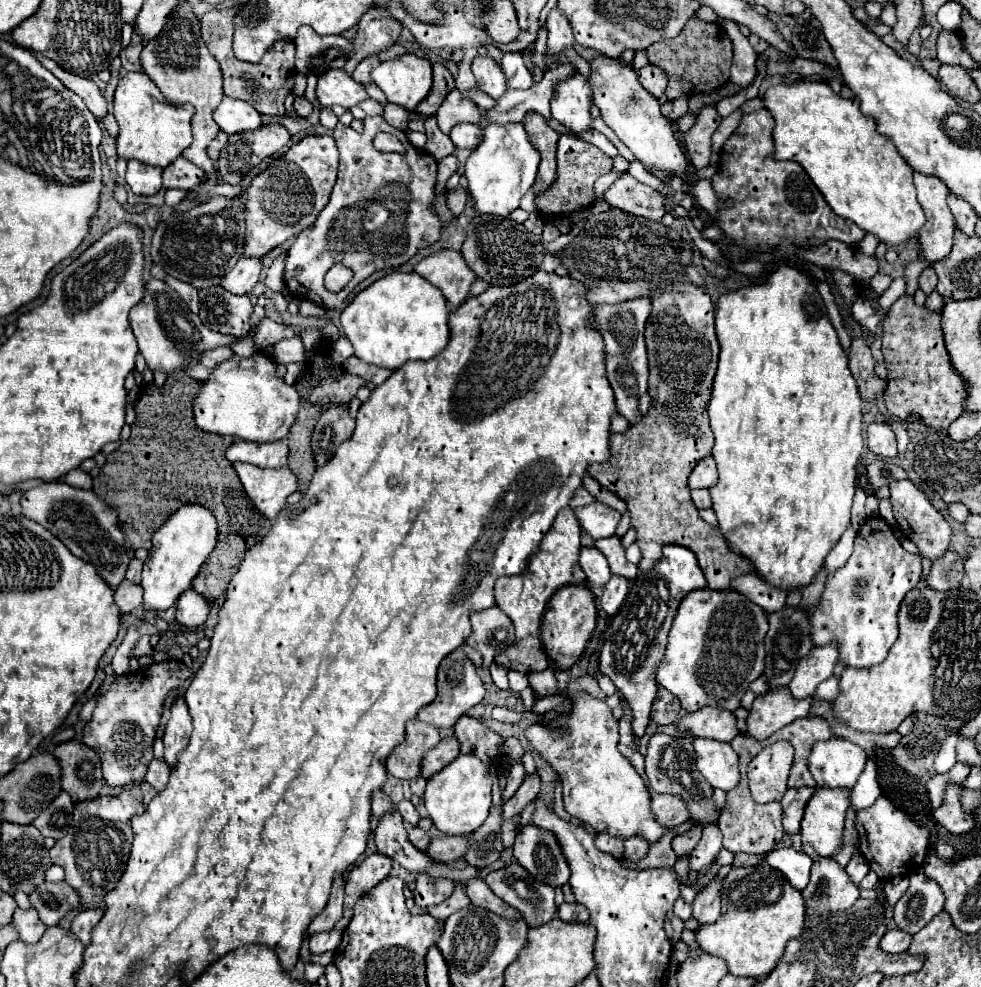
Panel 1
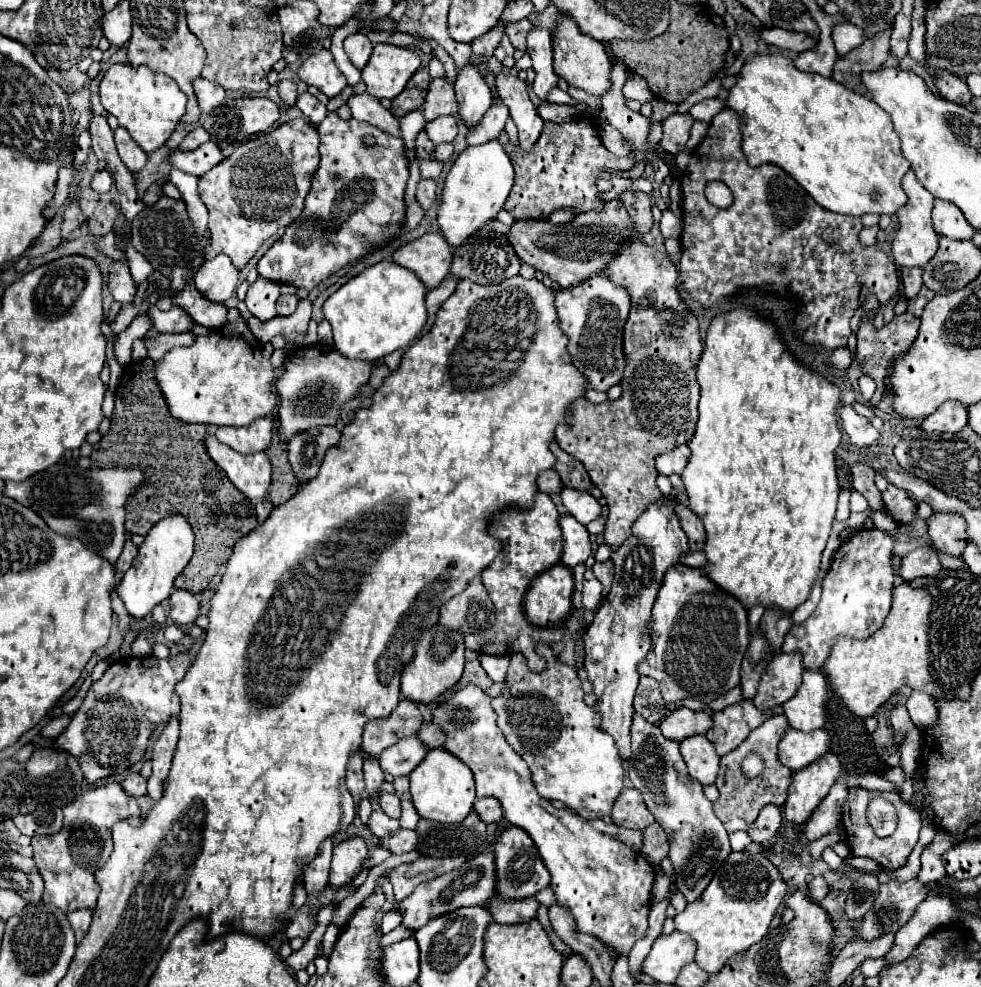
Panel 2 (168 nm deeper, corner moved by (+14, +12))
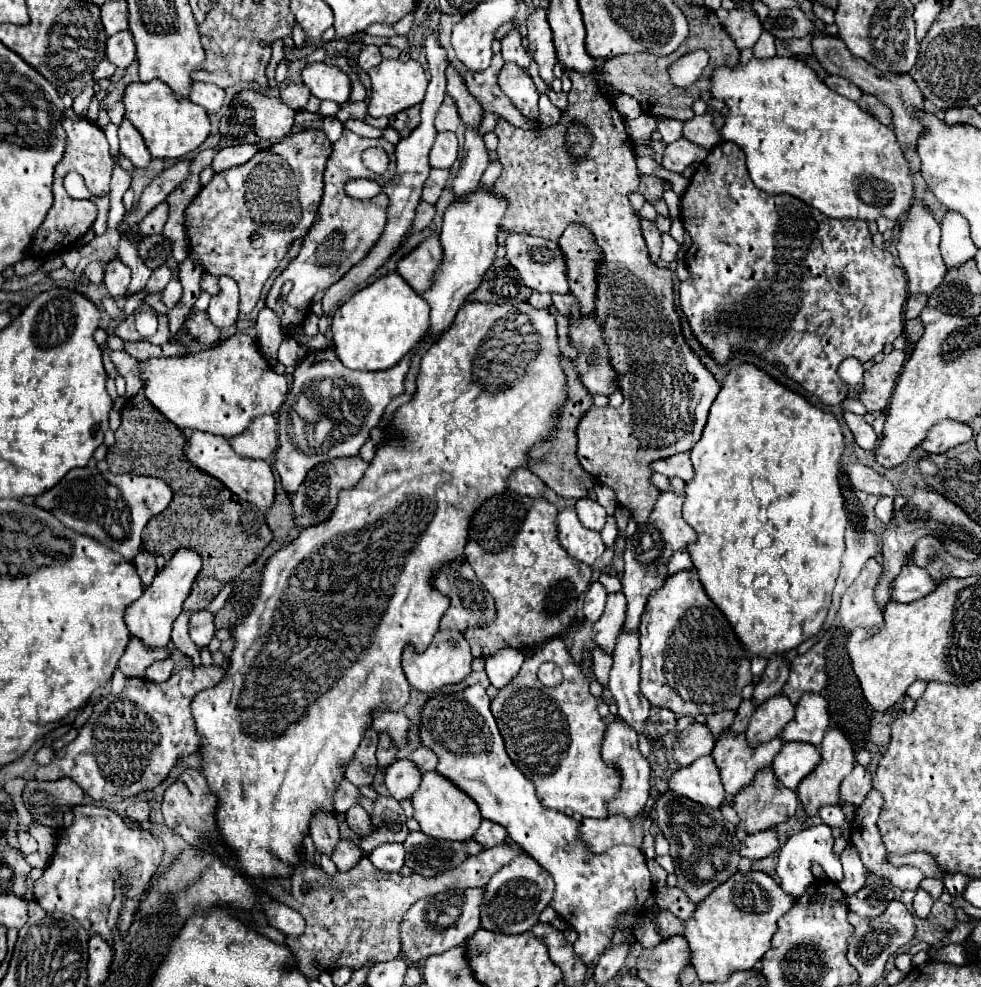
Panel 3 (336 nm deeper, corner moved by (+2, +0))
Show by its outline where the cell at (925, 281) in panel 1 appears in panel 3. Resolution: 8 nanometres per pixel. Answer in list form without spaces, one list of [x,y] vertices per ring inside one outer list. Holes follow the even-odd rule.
[[[908,294],[908,300],[906,300],[906,320],[912,320],[916,316],[920,316],[922,308],[928,304],[928,296],[926,294]]]

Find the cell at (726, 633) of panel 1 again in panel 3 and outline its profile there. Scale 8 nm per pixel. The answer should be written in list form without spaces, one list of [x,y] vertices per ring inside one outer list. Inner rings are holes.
[[[696,570],[678,572],[666,578],[666,584],[656,590],[644,610],[640,622],[640,690],[652,706],[666,706],[678,718],[716,714],[724,710],[736,710],[742,702],[742,688],[752,682],[750,658],[742,642],[736,638],[730,622],[724,618],[720,608],[706,596],[704,586]]]

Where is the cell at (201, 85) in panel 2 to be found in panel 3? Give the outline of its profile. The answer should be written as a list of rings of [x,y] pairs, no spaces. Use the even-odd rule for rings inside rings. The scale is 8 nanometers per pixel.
[[[194,82],[192,84],[192,92],[190,92],[190,100],[194,104],[202,106],[208,114],[214,114],[214,112],[218,112],[224,106],[226,92],[222,88],[218,88],[216,84]]]

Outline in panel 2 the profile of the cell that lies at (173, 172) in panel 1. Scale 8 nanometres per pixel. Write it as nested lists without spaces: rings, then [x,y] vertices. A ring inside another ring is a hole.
[[[206,142],[192,152],[172,150],[170,156],[168,156],[168,162],[174,168],[180,168],[180,170],[184,170],[188,174],[194,174],[194,176],[206,174],[210,168],[214,168],[222,160],[224,160],[224,152],[214,142]]]

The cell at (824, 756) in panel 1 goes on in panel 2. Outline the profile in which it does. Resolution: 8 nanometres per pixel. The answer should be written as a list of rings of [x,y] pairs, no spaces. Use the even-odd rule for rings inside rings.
[[[790,728],[790,732],[786,730],[786,734],[778,742],[778,760],[790,770],[800,770],[824,756],[828,750],[830,734],[826,730],[800,732]]]

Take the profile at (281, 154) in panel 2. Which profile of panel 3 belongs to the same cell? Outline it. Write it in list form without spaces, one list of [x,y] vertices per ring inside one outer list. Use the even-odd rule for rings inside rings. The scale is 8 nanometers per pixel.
[[[306,128],[298,134],[286,136],[282,142],[260,150],[248,160],[244,166],[236,166],[214,174],[212,180],[198,192],[194,202],[186,210],[186,232],[190,238],[190,246],[194,256],[202,262],[204,270],[212,276],[232,276],[240,286],[240,312],[250,314],[256,300],[260,298],[262,286],[272,274],[272,270],[286,256],[290,244],[296,238],[304,238],[314,224],[316,210],[320,206],[324,184],[322,174],[326,168],[326,160],[332,152],[332,144],[328,142],[322,130]]]

